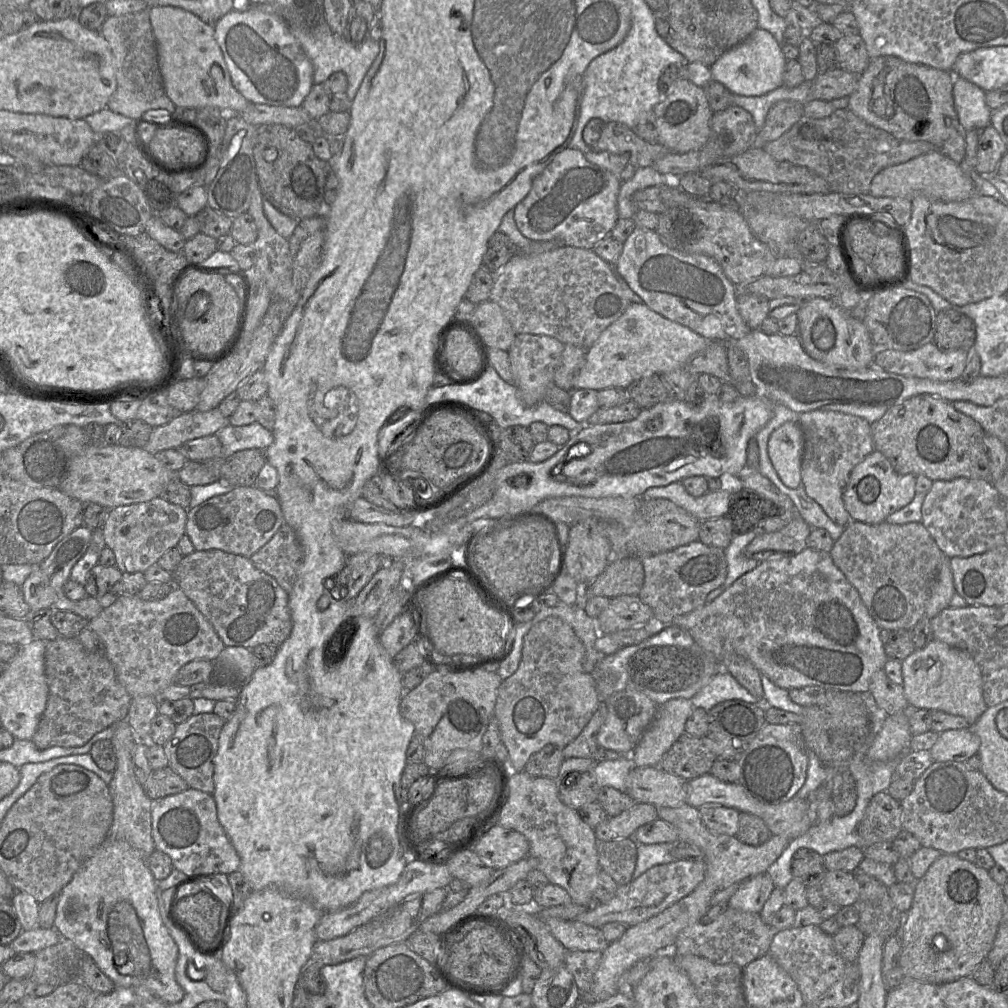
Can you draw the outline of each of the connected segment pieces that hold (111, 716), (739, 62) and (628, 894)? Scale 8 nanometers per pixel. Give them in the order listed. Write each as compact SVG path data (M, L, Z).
M57 637L46 643L45 675L49 687L49 697L31 739L38 748L80 747L86 744L96 733L127 719L132 696L118 680L114 666L105 653L86 650L79 639Z
M757 28L746 40L726 51L710 70L712 79L733 94L761 96L783 85L786 62L782 46L775 37L767 30Z
M676 860L656 865L628 884L619 886L612 899L590 907L574 920L599 928L610 922L620 922L627 926L636 925L661 913L690 894L704 880L705 872L704 861Z

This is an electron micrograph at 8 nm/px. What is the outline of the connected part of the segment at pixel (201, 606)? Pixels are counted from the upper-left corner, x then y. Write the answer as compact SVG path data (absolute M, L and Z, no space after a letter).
M219 549L195 550L183 556L182 560L172 572L173 584L194 603L196 608L211 623L215 632L226 647L240 646L253 649L259 644L273 644L279 646L290 635L292 618L289 609L289 595L276 580L257 569L250 558Z

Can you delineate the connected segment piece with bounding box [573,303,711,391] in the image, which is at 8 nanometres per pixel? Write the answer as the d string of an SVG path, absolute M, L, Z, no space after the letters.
M631 303L587 349L585 363L573 378L573 389L598 391L605 388L627 388L645 375L659 375L683 369L710 342L710 339L688 327L654 312L645 303Z

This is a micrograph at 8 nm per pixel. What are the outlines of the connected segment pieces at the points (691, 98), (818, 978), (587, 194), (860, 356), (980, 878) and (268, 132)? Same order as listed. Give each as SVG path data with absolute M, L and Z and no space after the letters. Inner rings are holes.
M680 77L670 92L663 95L652 111L652 123L658 133L658 143L669 152L688 153L702 149L710 138L710 121L713 116L704 88Z
M793 926L775 933L768 954L786 971L797 984L805 1003L812 1003L821 997L844 974L848 963L835 950L832 936L824 933L819 926Z
M566 148L533 180L527 196L514 207L514 220L522 235L532 241L553 241L565 246L593 249L610 235L619 219L617 203L622 181L607 169L588 162L585 154Z
M816 297L804 300L796 315L797 336L806 353L813 359L849 370L863 369L873 364L877 349L868 329L862 321L851 316L848 310L838 306L831 299Z
M942 854L915 884L912 906L904 915L901 928L899 964L905 979L928 983L947 983L962 977L971 977L975 969L987 959L998 927L1002 923L1006 897L989 871L959 858L956 854ZM942 940L950 944L947 952L941 952Z
M279 124L257 126L253 156L263 196L278 211L299 221L315 216L326 218L324 188L331 173L330 163L319 159L312 144L302 140L295 129Z

